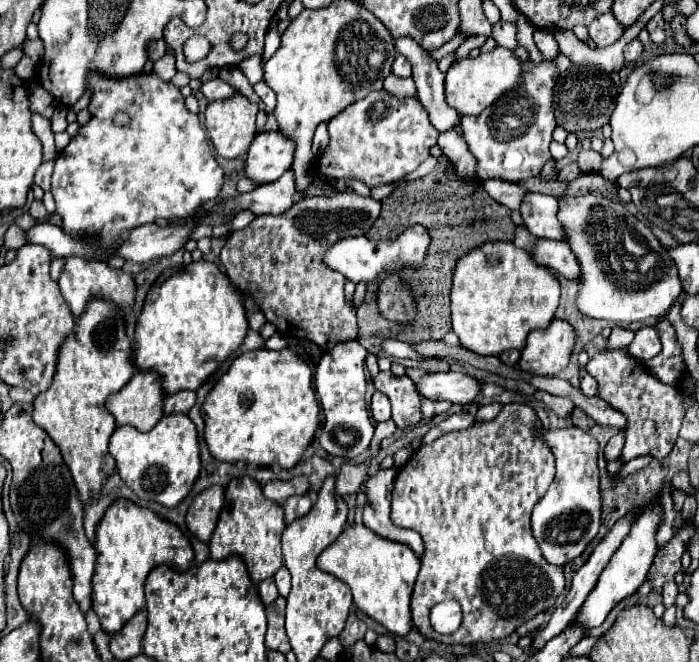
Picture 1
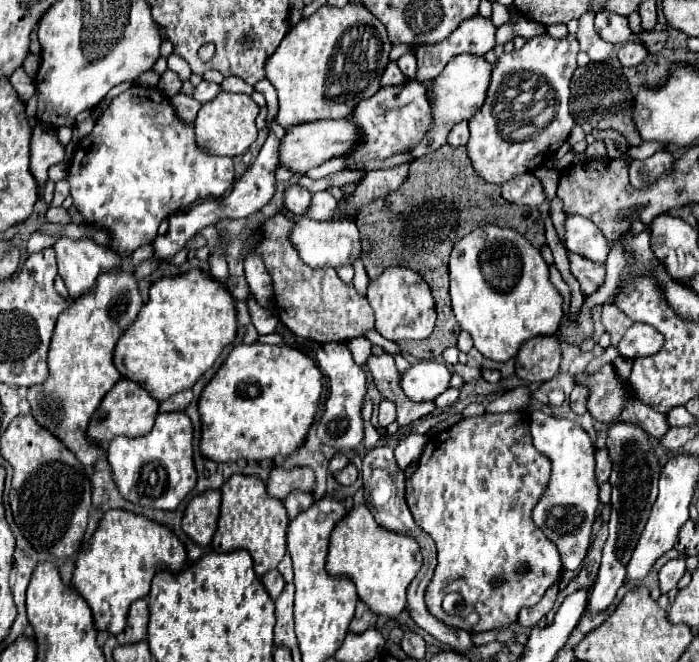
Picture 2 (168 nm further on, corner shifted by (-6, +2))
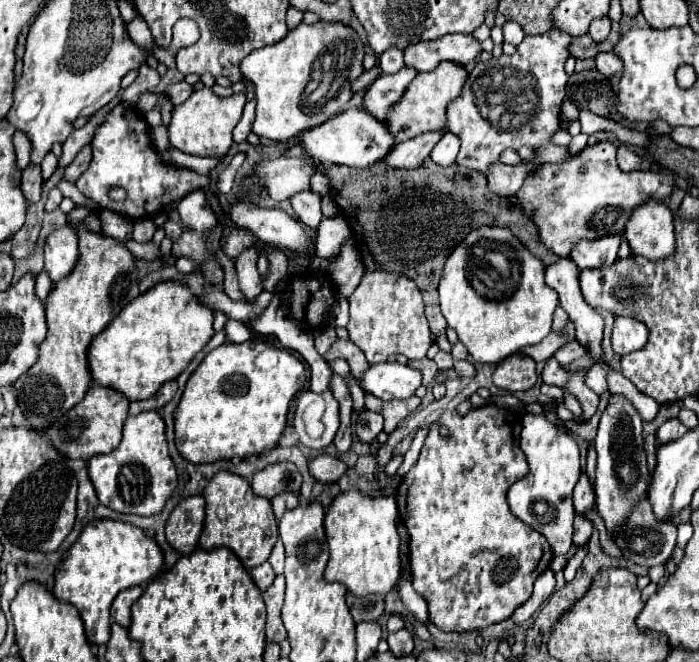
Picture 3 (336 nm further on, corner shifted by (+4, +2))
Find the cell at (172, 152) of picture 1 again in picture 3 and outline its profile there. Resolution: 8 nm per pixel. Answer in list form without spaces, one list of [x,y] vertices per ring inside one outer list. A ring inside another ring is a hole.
[[[124,104],[114,106],[106,114],[90,146],[92,146],[92,160],[88,170],[76,180],[76,188],[100,208],[118,212],[128,220],[144,220],[152,214],[152,210],[168,208],[170,204],[180,202],[186,194],[210,188],[212,184],[210,172],[198,174],[188,166],[164,164],[152,142],[148,122],[136,112],[136,108],[126,108]],[[108,186],[122,186],[128,194],[126,200],[124,202],[110,200]]]

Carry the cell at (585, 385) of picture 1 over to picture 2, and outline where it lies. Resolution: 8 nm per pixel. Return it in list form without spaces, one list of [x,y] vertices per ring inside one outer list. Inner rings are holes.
[[[574,386],[572,394],[570,394],[570,408],[574,414],[586,412],[586,396],[588,396],[588,390],[584,386]]]

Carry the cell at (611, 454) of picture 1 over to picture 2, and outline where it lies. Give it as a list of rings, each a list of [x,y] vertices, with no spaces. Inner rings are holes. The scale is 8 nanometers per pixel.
[[[598,450],[596,452],[596,482],[598,486],[604,484],[610,476],[610,460],[608,460],[608,452],[606,450]]]

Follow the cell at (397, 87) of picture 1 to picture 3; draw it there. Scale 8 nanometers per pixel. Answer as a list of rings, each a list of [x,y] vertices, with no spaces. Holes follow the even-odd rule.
[[[378,66],[370,68],[368,72],[364,72],[364,74],[362,74],[362,76],[356,80],[356,86],[354,86],[354,90],[356,90],[356,92],[362,92],[362,90],[366,90],[366,88],[368,88],[368,86],[370,86],[370,84],[372,84],[372,82],[374,82],[374,80],[380,76],[380,74],[382,74],[382,70],[380,70]]]

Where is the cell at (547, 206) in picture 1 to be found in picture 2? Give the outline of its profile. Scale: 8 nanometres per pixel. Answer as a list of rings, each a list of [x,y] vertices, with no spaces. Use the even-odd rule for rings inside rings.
[[[582,216],[566,218],[566,246],[570,252],[580,254],[592,262],[604,264],[610,252],[608,240],[602,232]]]

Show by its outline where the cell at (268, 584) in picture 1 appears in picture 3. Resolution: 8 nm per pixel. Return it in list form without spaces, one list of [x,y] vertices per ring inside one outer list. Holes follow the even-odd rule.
[[[268,562],[260,564],[260,566],[254,568],[250,574],[252,574],[254,584],[260,588],[260,592],[266,592],[266,588],[272,586],[272,582],[274,582],[274,578],[276,578],[276,574],[274,574],[274,570],[272,570],[272,566],[270,566]]]

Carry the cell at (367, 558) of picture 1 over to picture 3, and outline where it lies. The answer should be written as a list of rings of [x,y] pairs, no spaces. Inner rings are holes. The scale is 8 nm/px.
[[[358,490],[342,492],[330,504],[324,530],[330,546],[330,560],[324,570],[328,582],[340,582],[356,598],[370,594],[388,596],[400,578],[400,536],[396,530],[398,506],[394,496],[370,498]]]

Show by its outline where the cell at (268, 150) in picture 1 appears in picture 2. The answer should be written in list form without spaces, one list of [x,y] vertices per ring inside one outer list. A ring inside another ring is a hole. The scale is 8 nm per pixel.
[[[322,120],[322,122],[308,122],[292,126],[280,146],[280,164],[290,168],[296,174],[304,174],[306,170],[324,164],[330,158],[346,156],[350,150],[354,150],[360,144],[360,130],[354,126],[352,120]]]

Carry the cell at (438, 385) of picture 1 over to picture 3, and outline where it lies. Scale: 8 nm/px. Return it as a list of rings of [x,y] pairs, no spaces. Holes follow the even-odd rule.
[[[382,362],[370,366],[364,374],[364,390],[382,400],[410,398],[422,386],[422,372],[400,362]]]

